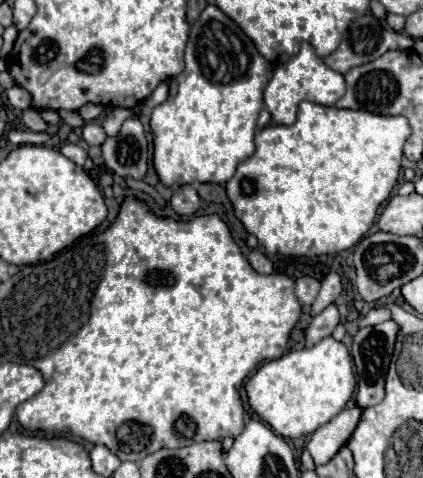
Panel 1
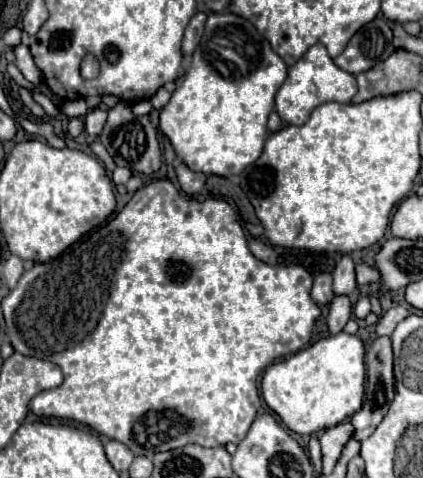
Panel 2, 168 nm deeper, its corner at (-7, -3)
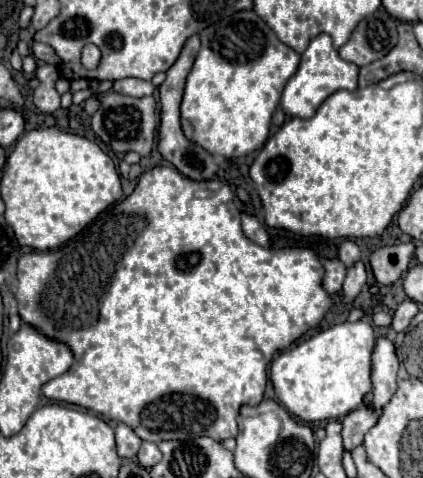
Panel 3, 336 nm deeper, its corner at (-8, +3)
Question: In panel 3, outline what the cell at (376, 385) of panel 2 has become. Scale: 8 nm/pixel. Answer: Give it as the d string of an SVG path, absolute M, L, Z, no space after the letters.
M362 406L350 414L344 416L342 420L342 442L344 450L352 450L364 442L366 432L376 424L380 418L380 410L372 410L370 406Z

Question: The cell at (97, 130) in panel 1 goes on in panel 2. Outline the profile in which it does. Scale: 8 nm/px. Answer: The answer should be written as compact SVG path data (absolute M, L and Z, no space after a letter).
M95 108L91 110L87 116L85 116L85 132L91 136L91 138L97 138L101 132L103 132L103 126L107 122L108 112L101 110L101 108Z

